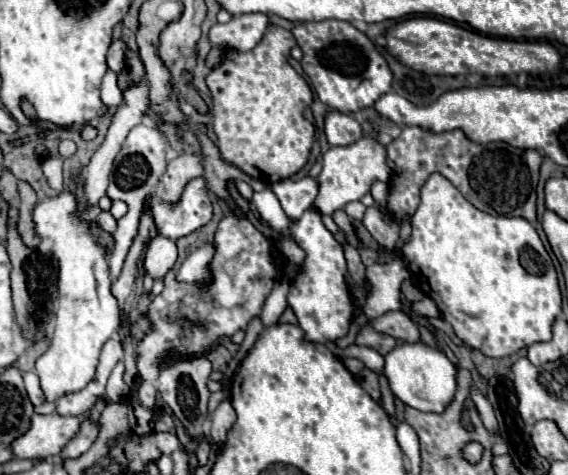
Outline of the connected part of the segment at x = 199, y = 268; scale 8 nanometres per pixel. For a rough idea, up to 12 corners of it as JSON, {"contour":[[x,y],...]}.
{"contour":[[213,246],[191,252],[177,280],[201,282],[207,278],[207,264]]}

